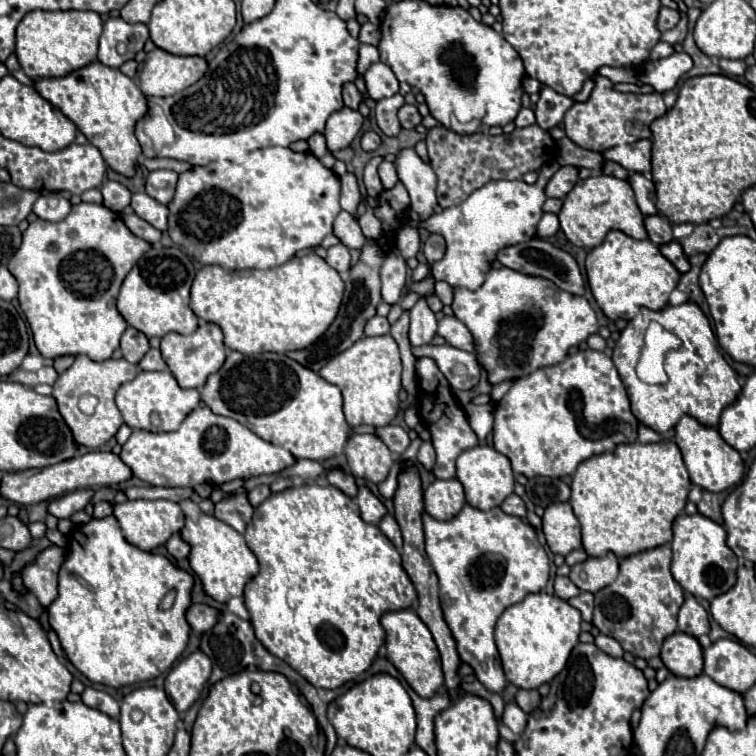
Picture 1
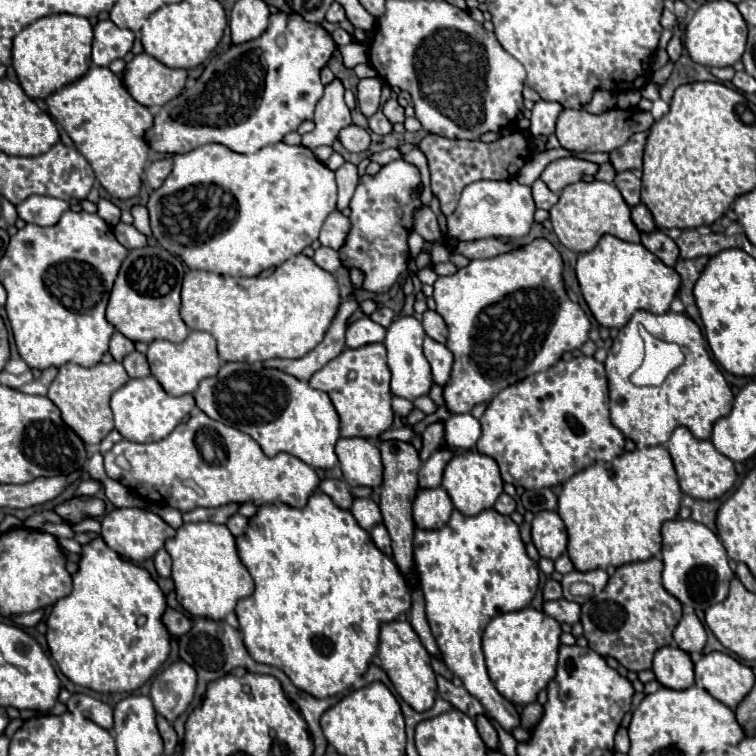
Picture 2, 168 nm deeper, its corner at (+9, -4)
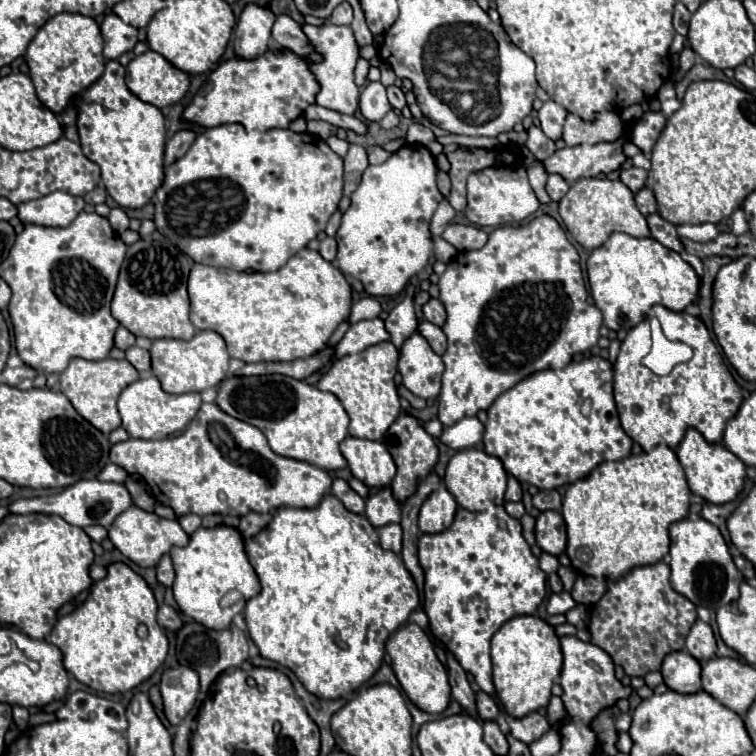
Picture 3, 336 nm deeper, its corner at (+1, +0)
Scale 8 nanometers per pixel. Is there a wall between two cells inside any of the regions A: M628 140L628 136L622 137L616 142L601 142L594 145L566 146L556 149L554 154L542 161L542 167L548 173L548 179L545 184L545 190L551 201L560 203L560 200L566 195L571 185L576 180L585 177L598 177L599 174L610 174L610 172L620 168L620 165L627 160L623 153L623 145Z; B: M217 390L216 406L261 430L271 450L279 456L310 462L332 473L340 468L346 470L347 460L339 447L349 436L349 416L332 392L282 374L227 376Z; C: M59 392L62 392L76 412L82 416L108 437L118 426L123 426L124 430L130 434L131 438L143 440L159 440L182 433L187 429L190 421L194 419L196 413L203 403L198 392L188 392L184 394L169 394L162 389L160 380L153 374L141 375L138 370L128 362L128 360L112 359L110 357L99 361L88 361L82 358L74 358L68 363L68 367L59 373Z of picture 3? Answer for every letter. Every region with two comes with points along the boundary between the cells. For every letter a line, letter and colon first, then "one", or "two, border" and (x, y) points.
A: two, border (548, 175), (550, 173), (557, 173), (570, 185)
B: one
C: two, border (140, 374), (117, 397), (116, 407), (121, 424)

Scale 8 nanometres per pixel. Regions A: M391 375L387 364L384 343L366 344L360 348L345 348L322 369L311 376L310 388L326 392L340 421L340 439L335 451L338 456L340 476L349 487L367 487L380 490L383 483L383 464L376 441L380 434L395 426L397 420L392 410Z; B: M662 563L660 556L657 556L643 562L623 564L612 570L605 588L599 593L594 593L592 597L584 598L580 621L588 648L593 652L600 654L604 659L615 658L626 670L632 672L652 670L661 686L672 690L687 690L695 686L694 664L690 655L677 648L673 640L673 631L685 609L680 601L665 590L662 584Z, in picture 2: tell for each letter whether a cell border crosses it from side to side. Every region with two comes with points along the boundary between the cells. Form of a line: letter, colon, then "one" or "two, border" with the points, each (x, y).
A: two, border (340, 437), (358, 436), (375, 442)
B: two, border (674, 645), (663, 645), (653, 655), (651, 669)

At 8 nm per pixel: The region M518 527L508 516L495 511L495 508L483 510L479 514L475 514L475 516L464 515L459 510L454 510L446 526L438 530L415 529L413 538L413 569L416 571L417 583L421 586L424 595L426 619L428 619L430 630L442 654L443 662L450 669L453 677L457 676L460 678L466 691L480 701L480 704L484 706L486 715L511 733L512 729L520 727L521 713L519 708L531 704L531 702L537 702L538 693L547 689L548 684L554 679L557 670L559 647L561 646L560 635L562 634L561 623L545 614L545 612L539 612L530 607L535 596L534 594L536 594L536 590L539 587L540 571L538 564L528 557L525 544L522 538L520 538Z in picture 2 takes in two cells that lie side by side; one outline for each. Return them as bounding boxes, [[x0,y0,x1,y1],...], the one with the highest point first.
[[413,508,539,733],[482,607,561,708]]

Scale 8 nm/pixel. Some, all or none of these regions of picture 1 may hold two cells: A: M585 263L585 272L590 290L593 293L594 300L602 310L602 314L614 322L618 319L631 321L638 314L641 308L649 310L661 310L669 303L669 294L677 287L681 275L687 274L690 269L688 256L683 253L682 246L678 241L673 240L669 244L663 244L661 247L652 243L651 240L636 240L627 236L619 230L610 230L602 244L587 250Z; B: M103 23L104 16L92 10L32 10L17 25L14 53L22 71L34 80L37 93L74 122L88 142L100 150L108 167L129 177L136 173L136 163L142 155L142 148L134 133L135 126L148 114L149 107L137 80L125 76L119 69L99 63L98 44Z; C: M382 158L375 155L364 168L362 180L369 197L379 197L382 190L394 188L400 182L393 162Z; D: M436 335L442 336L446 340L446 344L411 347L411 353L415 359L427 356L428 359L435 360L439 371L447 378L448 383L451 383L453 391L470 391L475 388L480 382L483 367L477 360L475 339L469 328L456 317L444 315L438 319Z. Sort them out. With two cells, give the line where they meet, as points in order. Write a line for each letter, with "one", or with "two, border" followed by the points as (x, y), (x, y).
A: two, border (660, 247), (660, 253), (682, 274)
B: two, border (96, 59), (64, 75), (41, 77), (34, 80)
C: two, border (382, 159), (377, 166), (377, 174), (384, 189)
D: two, border (446, 344), (448, 343), (454, 347), (475, 353)

